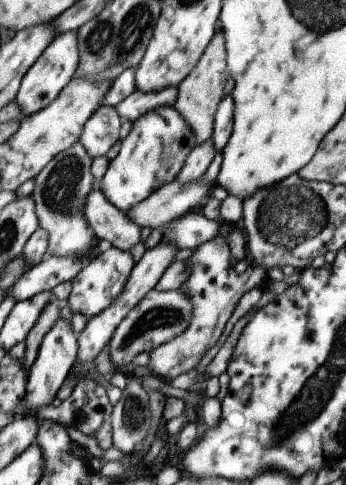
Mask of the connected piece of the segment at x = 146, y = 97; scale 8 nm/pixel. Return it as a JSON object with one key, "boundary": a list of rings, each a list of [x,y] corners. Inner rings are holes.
{"boundary":[[[177,86],[164,89],[148,91],[134,90],[122,101],[115,104],[114,108],[118,113],[120,121],[129,120],[132,122],[147,110],[156,107],[170,107],[175,103],[177,97]]]}

